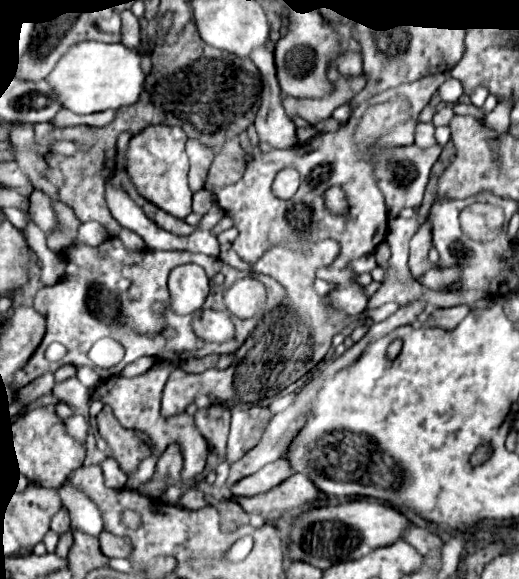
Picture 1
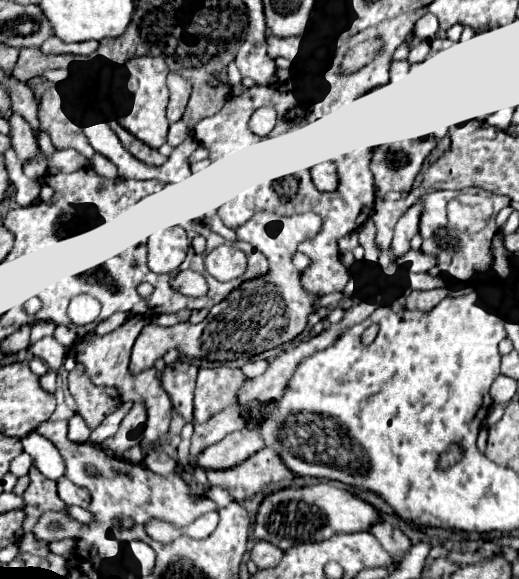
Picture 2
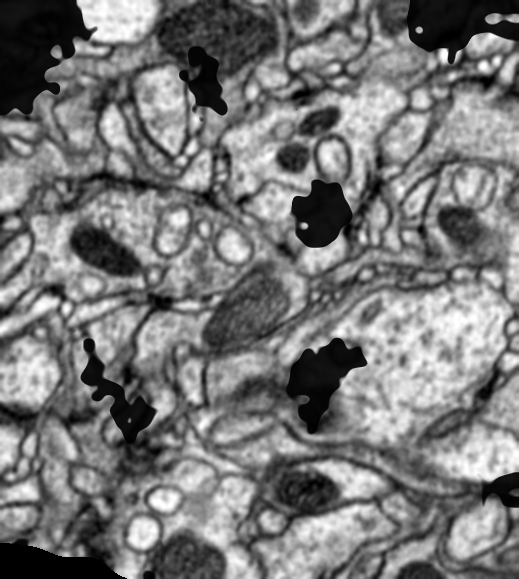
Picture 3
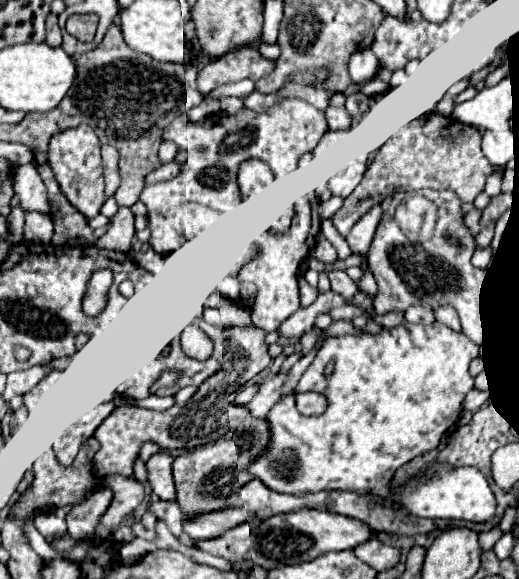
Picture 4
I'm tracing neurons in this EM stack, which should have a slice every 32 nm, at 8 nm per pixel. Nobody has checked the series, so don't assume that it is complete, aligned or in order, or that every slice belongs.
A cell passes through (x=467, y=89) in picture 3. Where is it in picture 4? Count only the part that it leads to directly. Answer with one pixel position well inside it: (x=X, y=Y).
(x=425, y=150)

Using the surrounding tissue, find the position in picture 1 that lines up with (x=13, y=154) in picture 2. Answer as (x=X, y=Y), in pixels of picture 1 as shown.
(x=36, y=230)

